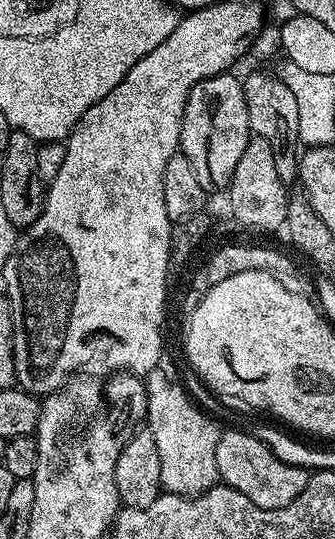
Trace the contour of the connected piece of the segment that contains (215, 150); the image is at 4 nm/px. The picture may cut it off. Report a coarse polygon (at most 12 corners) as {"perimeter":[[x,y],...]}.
{"perimeter":[[200,80],[180,153],[207,192],[229,187],[252,136],[242,82]]}

